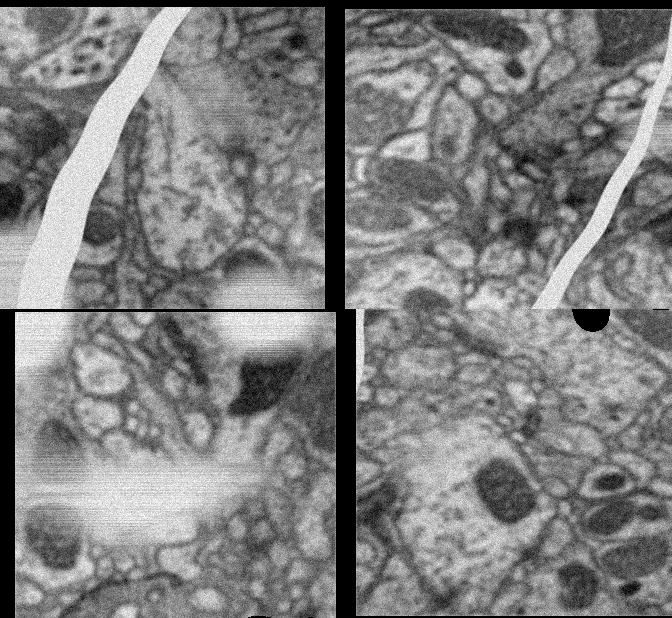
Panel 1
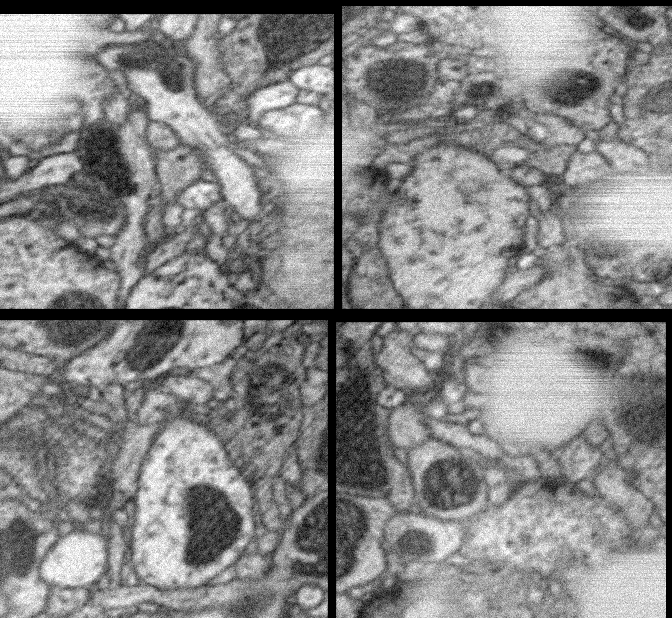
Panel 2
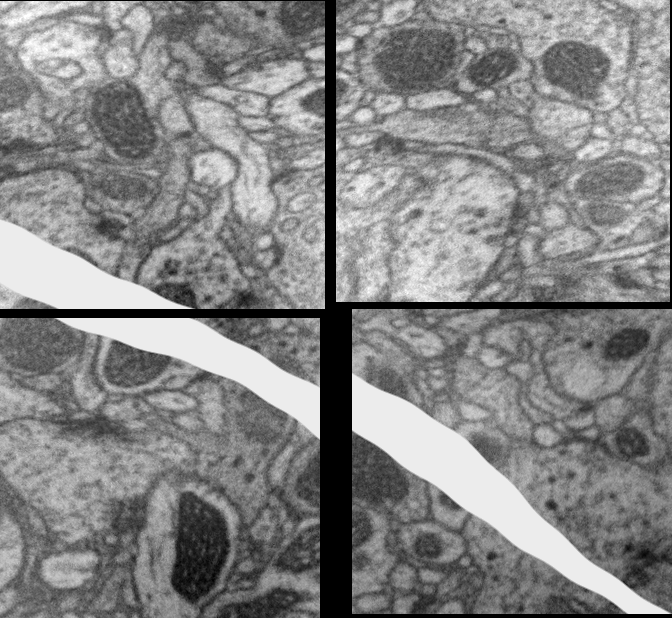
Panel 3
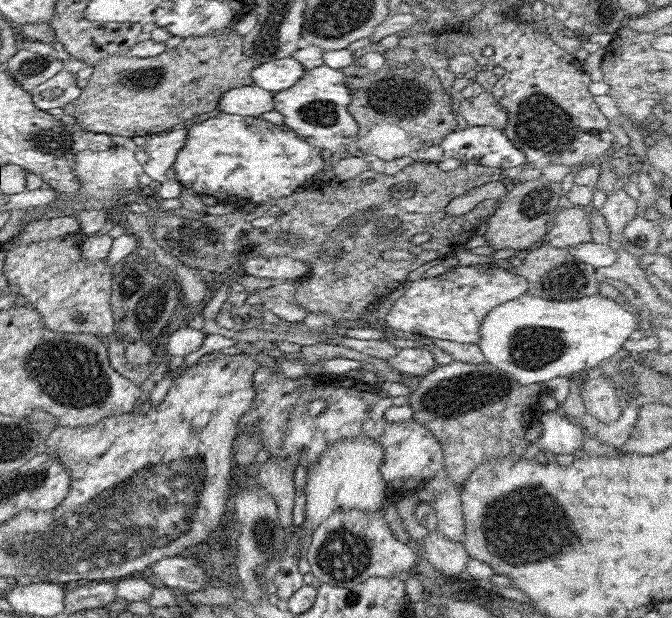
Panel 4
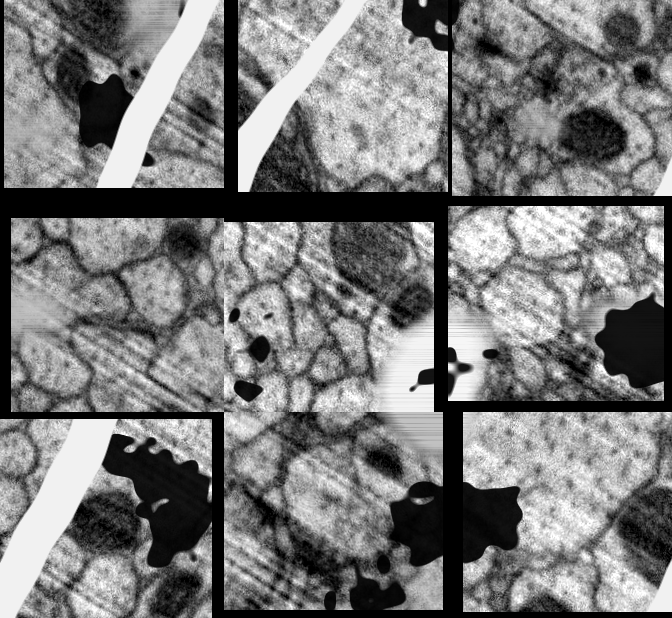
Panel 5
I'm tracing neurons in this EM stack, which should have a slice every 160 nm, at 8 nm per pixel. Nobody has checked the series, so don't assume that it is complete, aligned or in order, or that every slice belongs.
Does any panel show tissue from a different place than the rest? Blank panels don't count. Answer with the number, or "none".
5

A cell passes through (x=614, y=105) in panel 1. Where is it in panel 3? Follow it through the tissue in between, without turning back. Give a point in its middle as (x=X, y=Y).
(x=315, y=107)

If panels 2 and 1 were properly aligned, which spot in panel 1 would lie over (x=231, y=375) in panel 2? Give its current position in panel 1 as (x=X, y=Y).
(x=221, y=75)

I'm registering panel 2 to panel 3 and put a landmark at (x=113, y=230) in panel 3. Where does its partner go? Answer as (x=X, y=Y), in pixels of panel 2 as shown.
(x=107, y=262)

